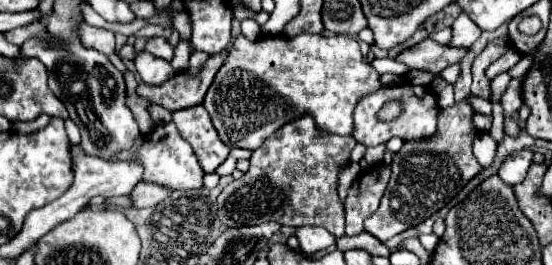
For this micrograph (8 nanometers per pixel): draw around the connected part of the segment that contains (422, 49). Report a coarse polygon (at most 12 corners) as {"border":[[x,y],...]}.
{"border":[[433,39],[403,51],[397,61],[435,75],[441,91],[441,71],[459,63],[467,47],[441,45]]}

